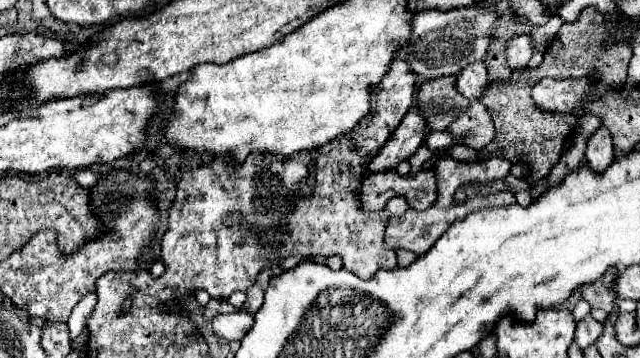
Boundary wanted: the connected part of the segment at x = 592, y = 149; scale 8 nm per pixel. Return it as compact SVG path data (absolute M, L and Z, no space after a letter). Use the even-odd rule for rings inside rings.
M599 127L589 139L587 139L587 151L585 151L585 159L589 163L591 169L595 171L605 171L613 159L615 151L613 151L613 141L611 141L611 133L607 131L607 127Z

